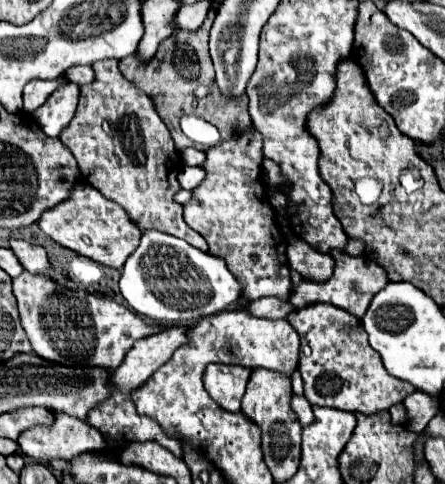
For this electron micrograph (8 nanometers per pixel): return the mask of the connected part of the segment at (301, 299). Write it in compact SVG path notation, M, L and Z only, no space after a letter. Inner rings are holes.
M333 254L333 258L335 258L333 276L327 282L313 282L309 278L301 278L295 292L289 294L289 302L295 306L295 310L301 310L309 304L329 302L329 304L333 304L337 308L343 308L343 310L355 314L357 318L361 318L361 314L365 314L373 294L377 294L377 290L381 290L389 282L389 278L381 270L381 266L375 266L373 262L369 262L363 256L353 258L349 254Z

